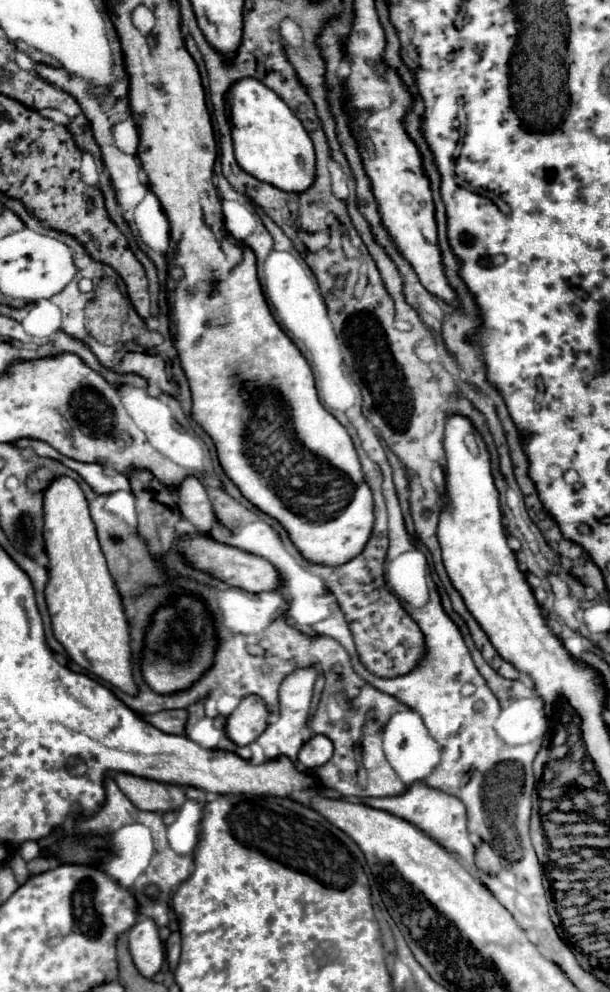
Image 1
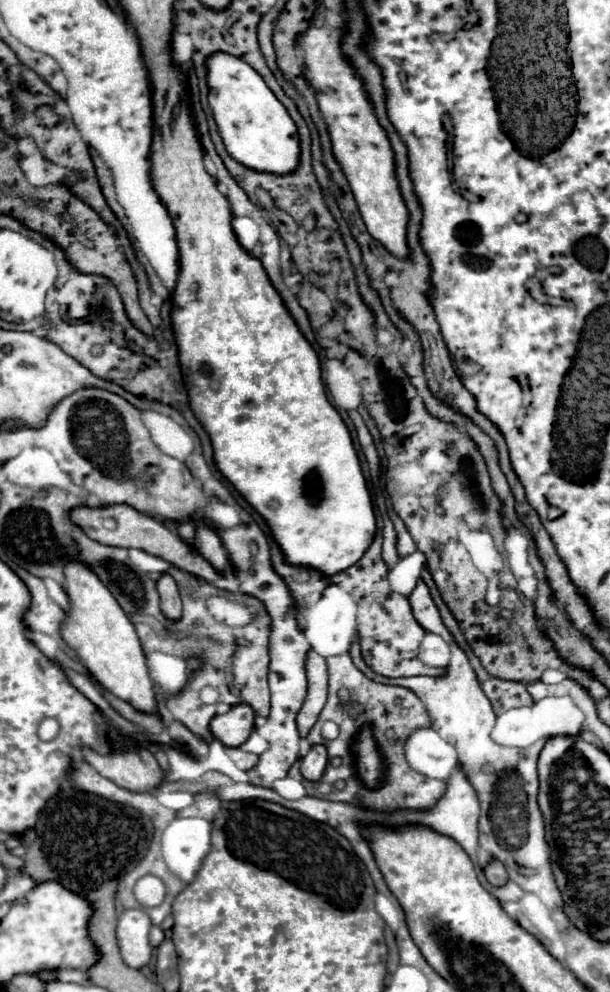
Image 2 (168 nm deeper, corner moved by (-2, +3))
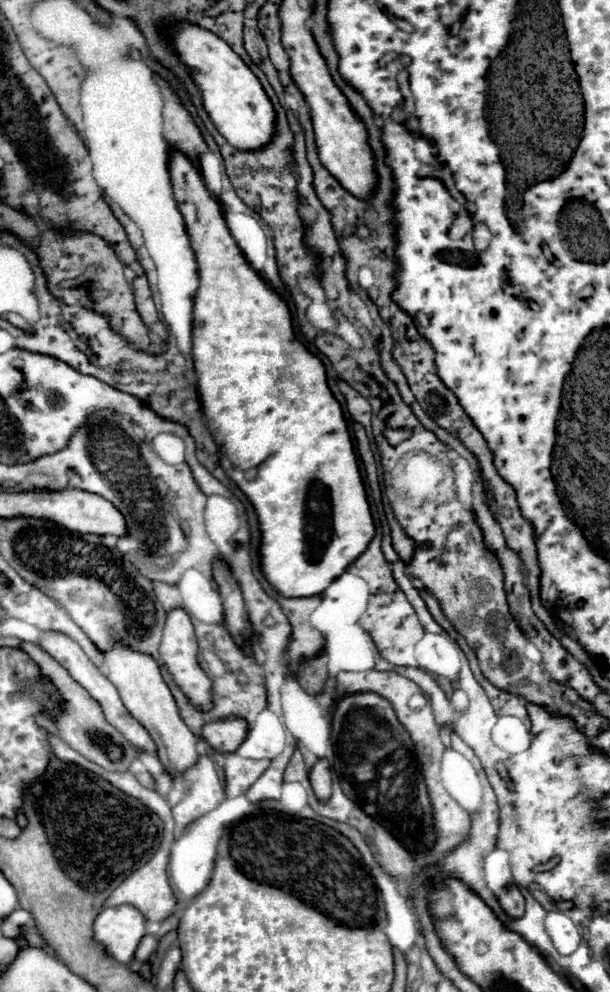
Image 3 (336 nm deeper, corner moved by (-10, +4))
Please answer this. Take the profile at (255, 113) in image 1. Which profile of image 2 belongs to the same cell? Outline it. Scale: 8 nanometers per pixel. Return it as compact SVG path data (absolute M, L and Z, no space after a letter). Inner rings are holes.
M224 53L212 55L212 59L208 59L208 87L210 107L232 159L254 171L274 175L288 175L298 169L300 135L296 123L248 63Z

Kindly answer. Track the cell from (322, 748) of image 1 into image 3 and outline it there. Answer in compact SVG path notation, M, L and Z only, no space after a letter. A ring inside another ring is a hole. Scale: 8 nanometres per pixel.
M318 760L310 772L310 784L320 802L326 802L332 794L332 772L328 760Z

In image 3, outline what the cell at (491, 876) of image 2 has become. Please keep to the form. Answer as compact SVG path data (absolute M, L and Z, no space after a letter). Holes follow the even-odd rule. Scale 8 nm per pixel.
M512 886L512 892L504 892L500 896L500 906L508 918L522 918L524 916L524 896L514 886Z

